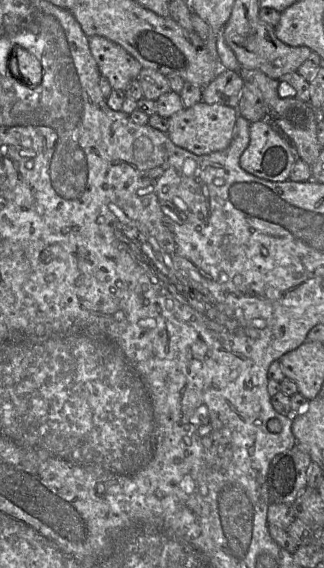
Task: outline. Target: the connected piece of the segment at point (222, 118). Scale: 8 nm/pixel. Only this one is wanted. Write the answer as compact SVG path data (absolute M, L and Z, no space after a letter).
M200 101L191 107L184 107L183 110L168 118L166 134L175 145L196 155L207 155L224 150L230 145L238 116L236 108Z

